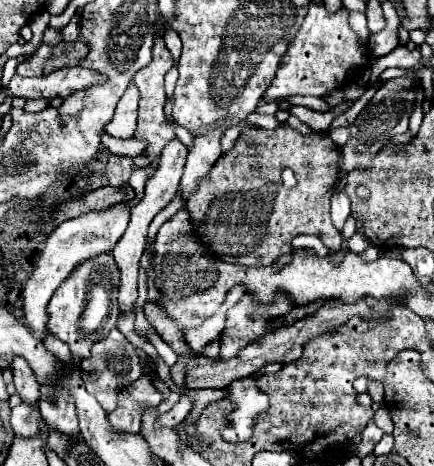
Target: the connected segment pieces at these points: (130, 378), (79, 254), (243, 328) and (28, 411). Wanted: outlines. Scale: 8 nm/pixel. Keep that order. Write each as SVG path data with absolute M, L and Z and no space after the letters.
M114 328L104 340L100 340L92 346L92 358L84 360L80 364L80 376L86 384L86 390L100 402L100 406L106 412L112 412L116 408L118 394L128 384L132 384L134 380L138 380L142 376L142 368L140 368L140 360L136 360L134 346L124 338L124 334L120 330Z
M126 202L114 204L108 210L100 210L100 212L88 212L84 216L66 220L64 224L60 224L48 238L44 250L38 254L34 272L30 274L22 296L24 296L24 318L28 328L36 334L42 336L42 332L46 330L46 322L48 322L48 312L46 306L52 298L52 292L68 278L68 274L72 272L74 266L78 266L82 260L100 256L104 252L110 252L114 248L114 244L120 240L120 236L124 234L126 226L130 220L130 208L126 206Z
M278 292L272 304L260 304L252 296L244 294L242 300L228 310L226 328L220 334L220 358L236 358L242 348L258 342L270 332L268 324L276 318L284 318L294 308L288 294Z
M20 404L12 408L12 418L10 418L12 430L20 438L32 438L38 434L38 424L40 424L40 412L36 408L30 408L26 404Z

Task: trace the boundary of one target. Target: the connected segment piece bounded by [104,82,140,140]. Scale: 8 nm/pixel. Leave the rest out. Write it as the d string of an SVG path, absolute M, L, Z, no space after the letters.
M132 82L124 96L120 98L118 106L116 106L116 112L114 112L114 118L104 126L104 130L114 136L114 138L134 138L134 132L136 132L136 110L138 110L138 98L140 98L140 92L136 88L136 84Z

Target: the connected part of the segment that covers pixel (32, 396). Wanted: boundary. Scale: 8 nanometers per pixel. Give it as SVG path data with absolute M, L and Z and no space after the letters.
M16 356L14 362L12 362L12 372L14 372L14 386L16 386L18 396L26 404L38 404L38 400L40 400L40 384L36 382L36 376L32 374L26 360Z

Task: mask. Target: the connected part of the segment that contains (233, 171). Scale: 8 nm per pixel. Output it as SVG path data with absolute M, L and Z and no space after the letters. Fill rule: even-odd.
M246 124L234 148L224 156L220 156L212 172L208 172L208 180L200 182L200 188L192 192L192 200L188 200L186 204L188 212L192 214L194 228L208 254L230 264L270 266L278 256L292 250L290 242L298 234L316 234L332 252L336 252L342 246L342 236L330 220L330 196L334 194L334 186L338 180L338 158L340 148L336 142L332 142L328 132L300 134L290 126L278 126L276 130L262 130ZM306 156L312 160L312 166L302 164L302 158ZM284 168L290 168L296 174L298 184L292 192L288 192L280 180L280 172ZM196 216L206 216L206 220L196 222Z

